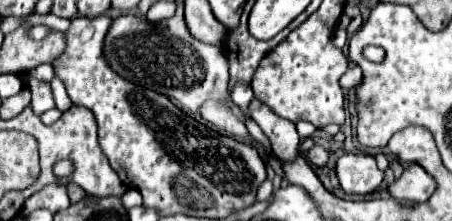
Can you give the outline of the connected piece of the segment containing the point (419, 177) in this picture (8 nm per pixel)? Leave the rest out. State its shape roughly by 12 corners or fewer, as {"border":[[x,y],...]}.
{"border":[[420,165],[404,169],[388,187],[394,199],[424,203],[436,181]]}

